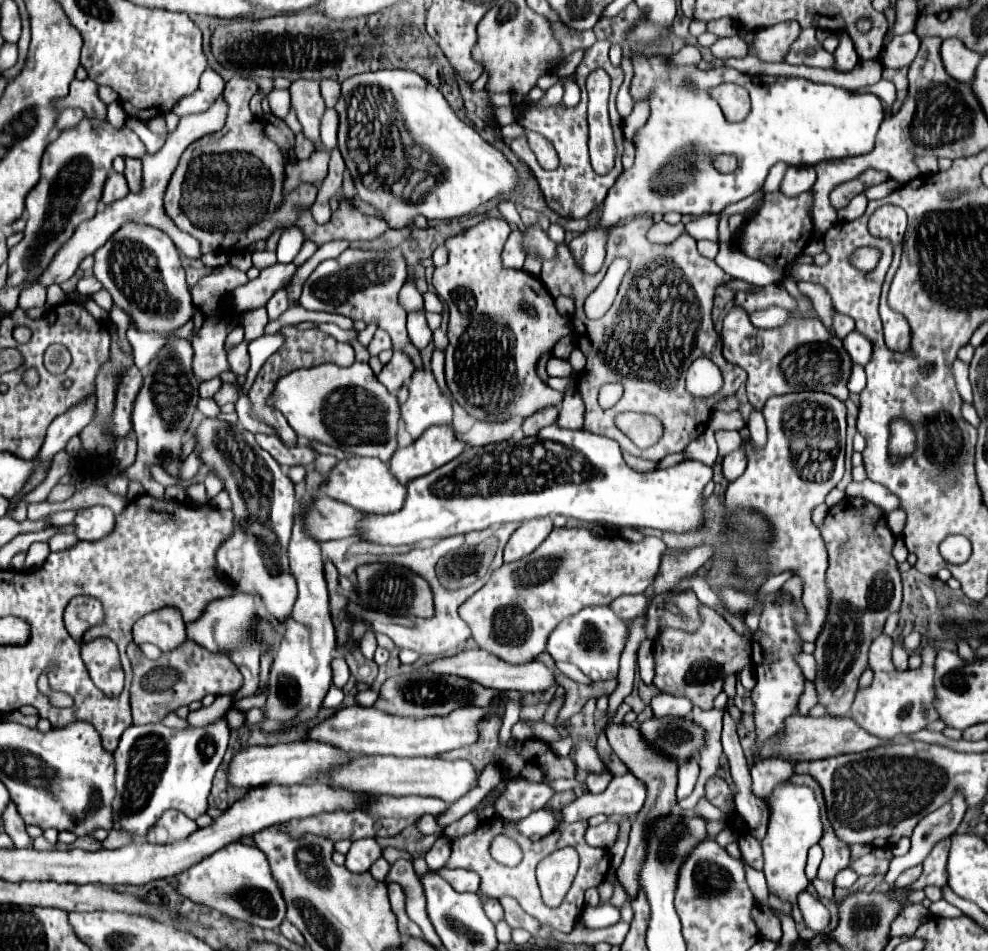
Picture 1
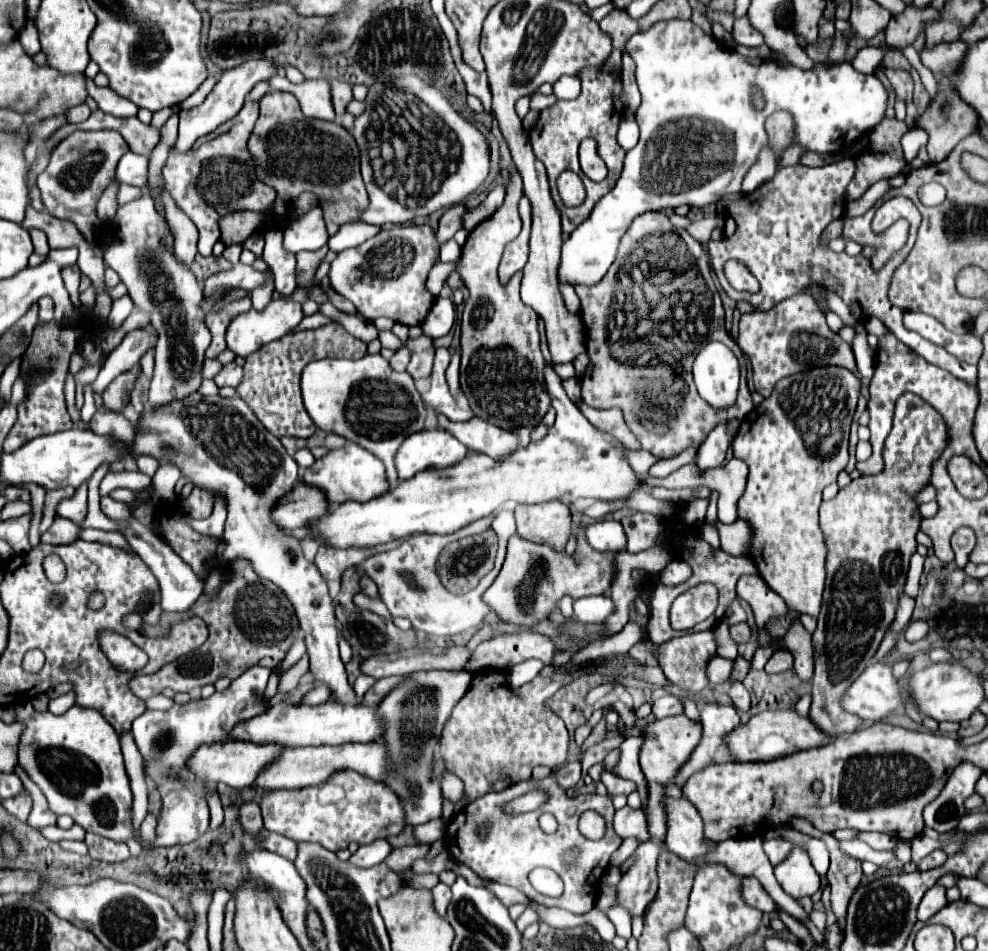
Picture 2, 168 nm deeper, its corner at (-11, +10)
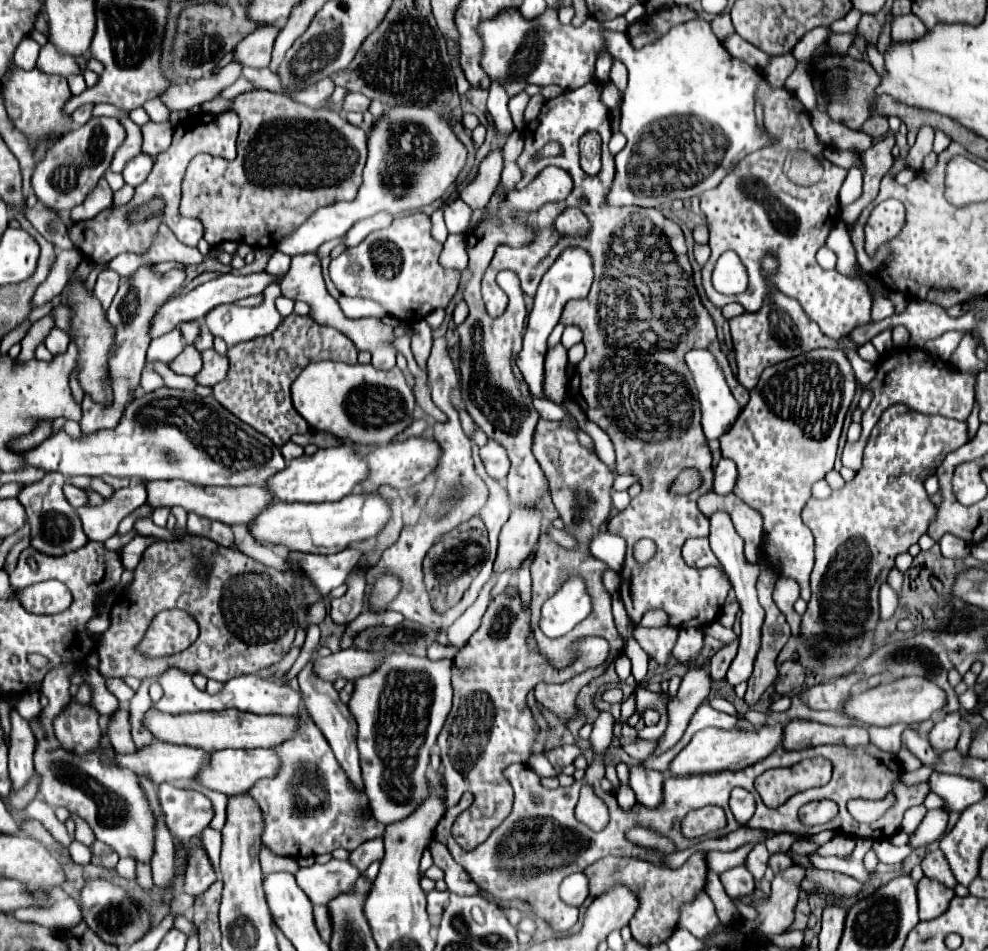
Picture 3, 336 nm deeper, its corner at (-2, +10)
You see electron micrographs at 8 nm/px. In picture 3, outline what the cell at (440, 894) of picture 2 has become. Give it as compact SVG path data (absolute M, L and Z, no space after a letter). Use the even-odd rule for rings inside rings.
M432 891L428 893L428 913L432 915L442 915L442 907L446 905L446 895L448 893L438 893L438 891Z

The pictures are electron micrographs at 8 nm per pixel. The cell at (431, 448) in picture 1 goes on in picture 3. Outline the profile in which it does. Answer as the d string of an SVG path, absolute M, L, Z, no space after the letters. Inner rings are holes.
M412 437L404 443L388 443L388 445L376 447L370 453L362 455L362 459L368 465L368 475L362 481L360 489L362 493L378 493L382 485L390 485L394 489L412 489L414 485L422 483L426 475L434 471L438 457L440 457L438 443L432 439L424 439L424 437Z

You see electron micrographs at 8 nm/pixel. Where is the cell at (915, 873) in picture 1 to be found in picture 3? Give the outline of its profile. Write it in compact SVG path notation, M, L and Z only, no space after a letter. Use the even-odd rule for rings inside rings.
M940 849L936 851L930 851L924 861L922 861L922 869L924 869L924 875L930 877L930 879L936 879L940 883L946 883L946 887L954 887L958 885L956 877L952 875L952 869L950 865L946 863L946 857Z

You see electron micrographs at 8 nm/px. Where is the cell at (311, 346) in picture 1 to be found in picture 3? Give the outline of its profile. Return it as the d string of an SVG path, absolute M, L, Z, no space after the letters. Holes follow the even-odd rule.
M288 315L282 319L280 327L272 335L250 339L246 343L236 343L228 347L226 357L230 361L226 377L212 387L214 399L234 413L240 421L254 427L278 447L282 447L294 433L306 433L310 427L292 407L290 385L300 375L300 371L314 361L344 361L354 365L358 351L354 343L336 329L322 327L310 317Z

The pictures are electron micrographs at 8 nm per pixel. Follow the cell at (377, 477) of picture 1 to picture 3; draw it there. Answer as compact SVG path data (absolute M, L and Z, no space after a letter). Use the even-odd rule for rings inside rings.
M350 445L318 449L314 455L302 455L290 461L282 471L274 473L266 481L266 489L276 501L286 503L324 503L324 501L338 501L350 491L354 491L362 479L366 479L366 463L360 455L352 451Z

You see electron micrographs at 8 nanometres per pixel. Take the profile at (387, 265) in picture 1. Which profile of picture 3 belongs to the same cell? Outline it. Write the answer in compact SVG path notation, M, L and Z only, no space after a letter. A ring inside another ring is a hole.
M412 213L392 221L388 229L372 231L360 245L346 249L330 263L330 279L342 295L378 301L392 317L416 323L434 309L446 309L458 291L462 273L438 263L442 243L432 237L426 213Z

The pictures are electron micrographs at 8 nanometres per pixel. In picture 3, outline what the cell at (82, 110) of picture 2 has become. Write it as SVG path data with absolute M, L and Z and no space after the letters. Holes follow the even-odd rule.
M90 103L90 105L80 105L74 113L72 113L72 119L74 119L74 125L84 125L90 117L92 117L92 109L94 109L94 105Z

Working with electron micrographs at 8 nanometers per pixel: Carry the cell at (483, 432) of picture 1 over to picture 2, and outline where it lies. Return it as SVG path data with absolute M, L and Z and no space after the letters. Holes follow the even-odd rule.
M439 415L439 427L453 433L469 449L487 453L489 457L499 459L519 447L519 437L513 431L505 431L479 417L473 417L465 423L451 423Z

